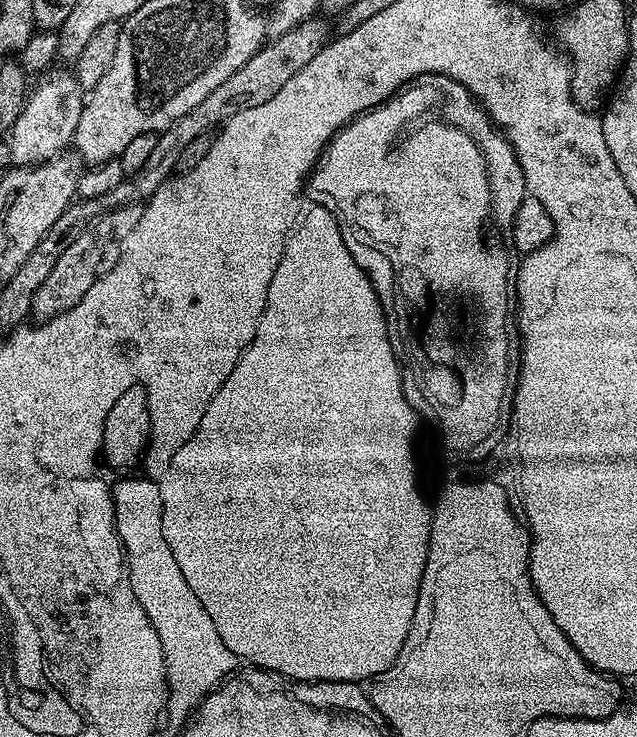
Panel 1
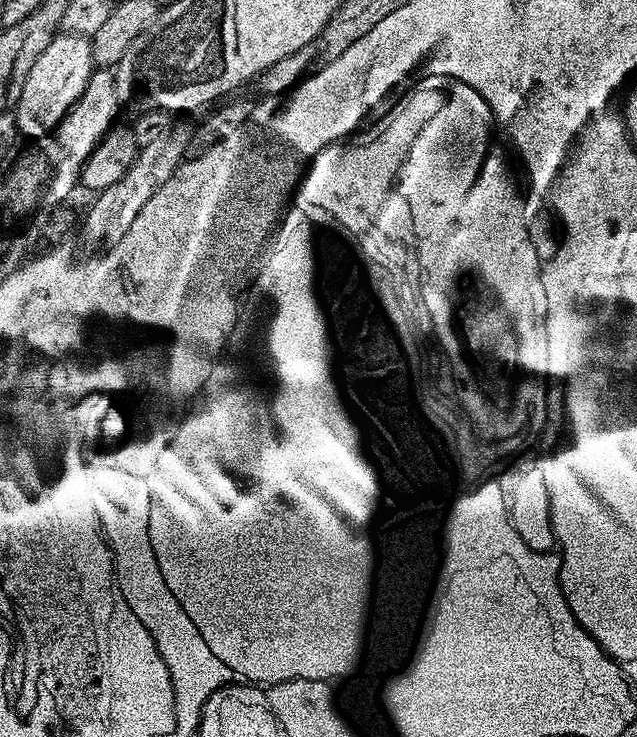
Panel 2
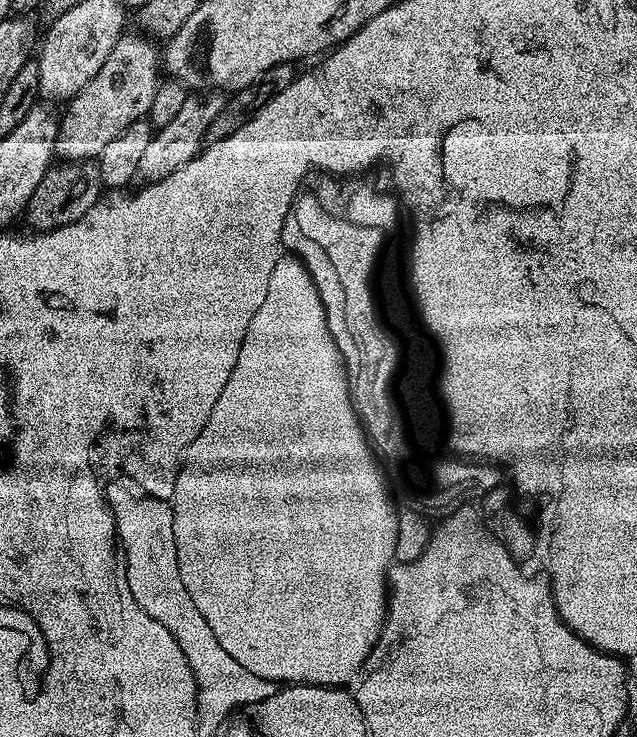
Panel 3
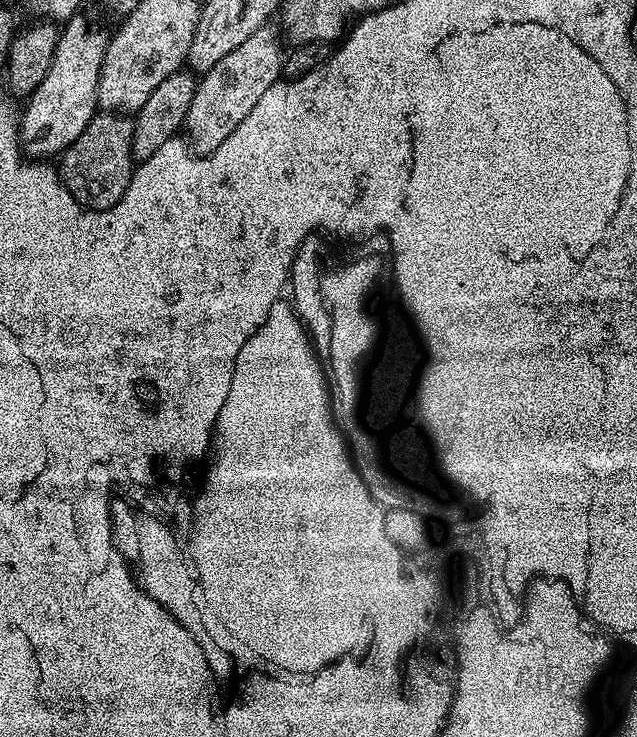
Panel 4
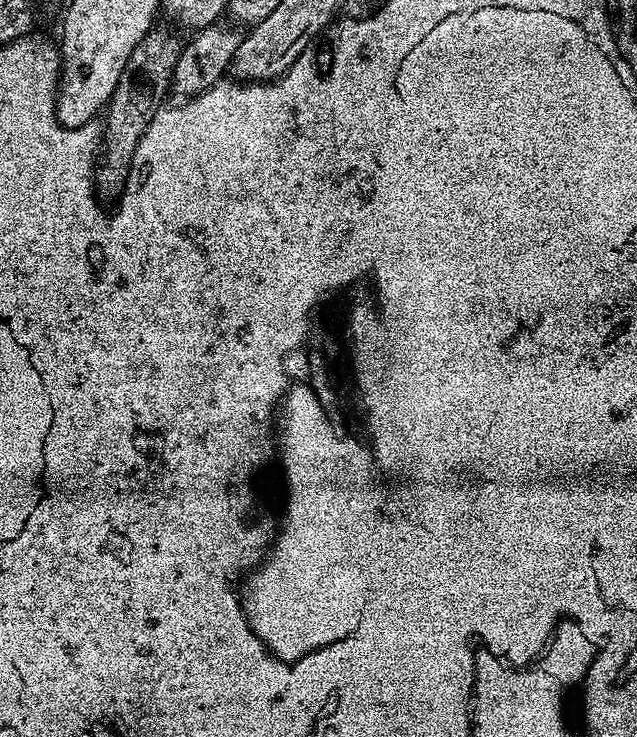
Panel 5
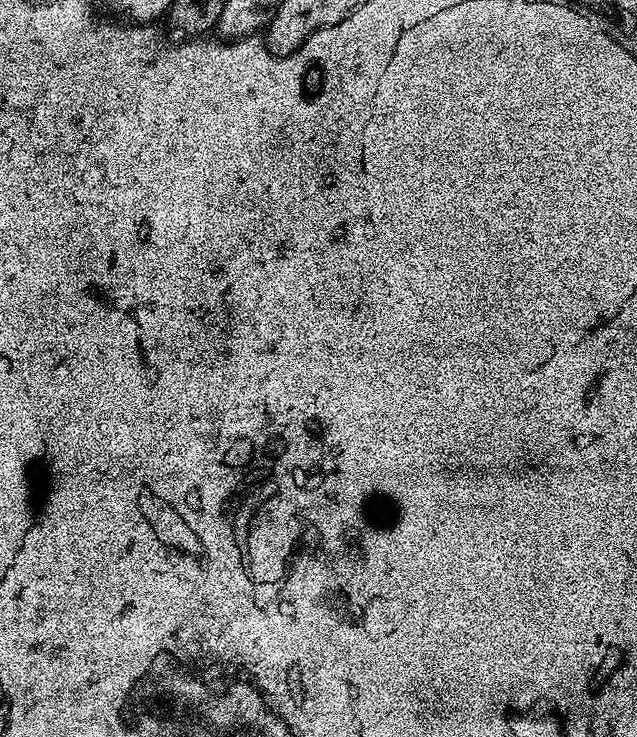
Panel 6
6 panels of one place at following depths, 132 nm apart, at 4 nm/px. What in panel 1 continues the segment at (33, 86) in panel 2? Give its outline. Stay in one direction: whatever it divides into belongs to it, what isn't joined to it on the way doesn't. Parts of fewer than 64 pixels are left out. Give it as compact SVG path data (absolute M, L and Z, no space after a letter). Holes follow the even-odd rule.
M71 71L56 72L53 76L45 75L36 89L27 93L24 109L12 124L12 131L6 143L12 163L16 166L44 164L48 160L61 155L64 147L72 144L74 134L78 130L78 118L82 118L85 97L81 86Z

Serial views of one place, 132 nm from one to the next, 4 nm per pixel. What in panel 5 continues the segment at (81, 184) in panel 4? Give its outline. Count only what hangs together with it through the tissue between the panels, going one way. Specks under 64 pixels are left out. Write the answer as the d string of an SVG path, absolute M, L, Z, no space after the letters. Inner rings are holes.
M160 27L149 31L146 38L134 48L134 53L127 60L122 77L115 86L114 94L106 105L106 122L104 121L102 130L104 153L98 168L98 188L103 195L105 192L116 198L123 193L138 142L144 137L154 114L165 101L165 94L171 89L174 66L177 65L184 44L176 35Z

